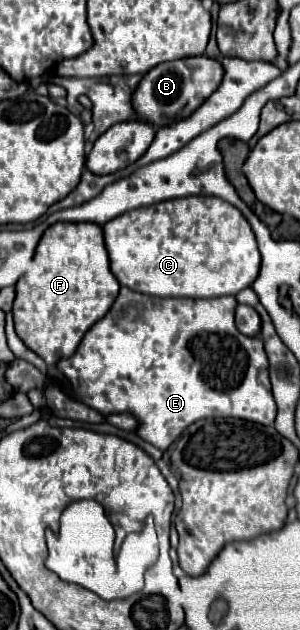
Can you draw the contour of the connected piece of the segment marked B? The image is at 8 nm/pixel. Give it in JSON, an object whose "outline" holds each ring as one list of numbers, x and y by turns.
{"outline":[[207,56,183,58,177,62,165,62,155,66,141,78,137,90,133,92,133,108,137,110,137,118,153,124,155,128,165,126,165,122,181,120,197,110,221,84,223,68,217,60]]}

